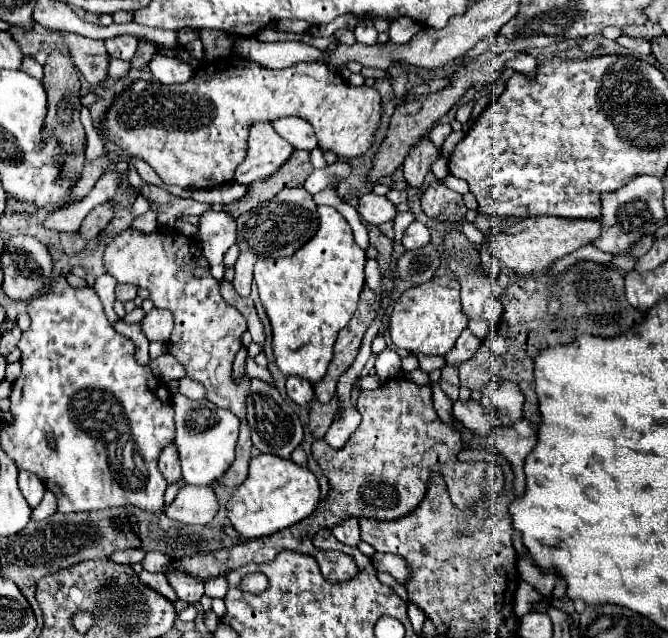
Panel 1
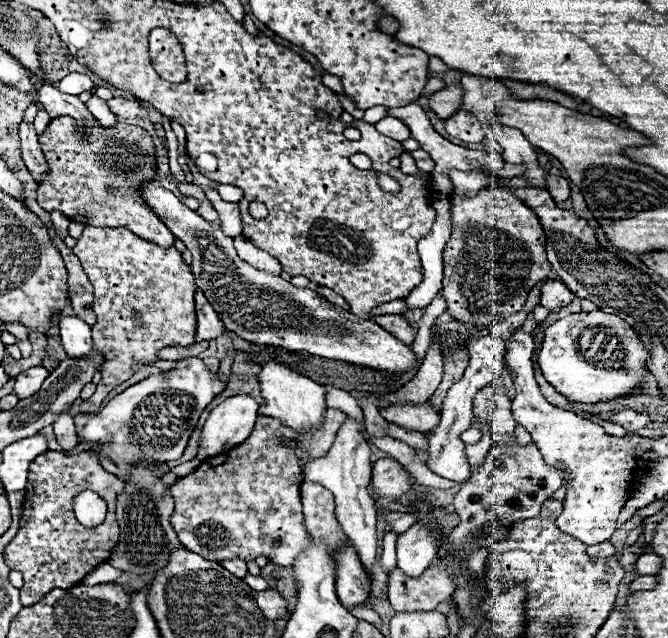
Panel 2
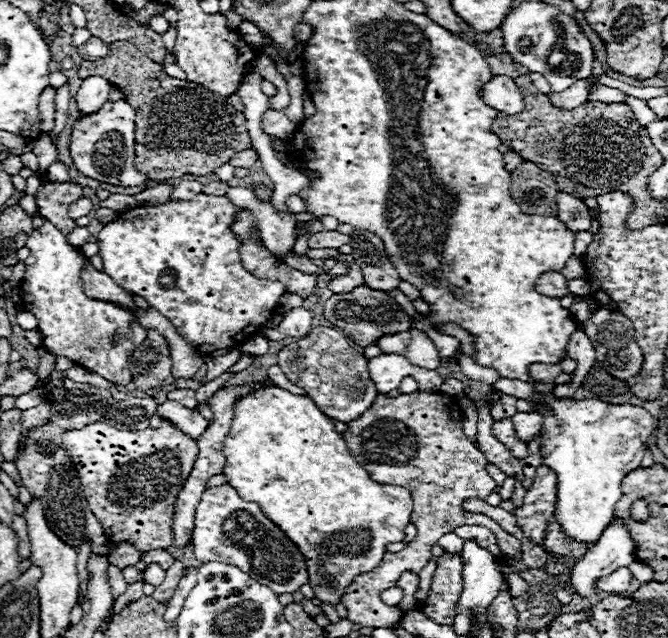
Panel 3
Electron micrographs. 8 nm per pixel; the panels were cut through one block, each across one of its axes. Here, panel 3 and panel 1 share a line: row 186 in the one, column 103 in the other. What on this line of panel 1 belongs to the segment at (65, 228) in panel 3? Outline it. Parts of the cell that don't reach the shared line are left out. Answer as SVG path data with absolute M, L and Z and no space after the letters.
M70 32L62 34L64 34L64 48L70 52L74 64L80 68L80 74L90 84L104 82L108 78L108 64L110 64L110 54L106 52L104 40L92 40Z

